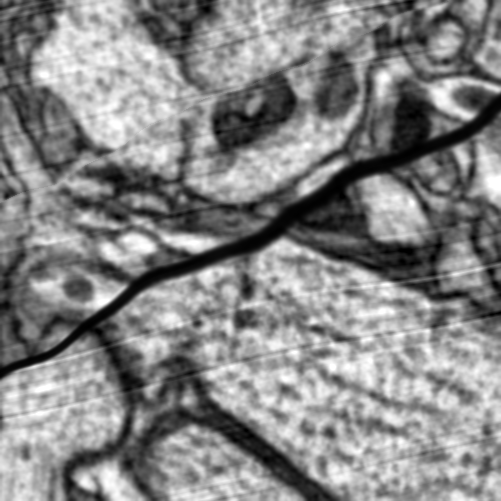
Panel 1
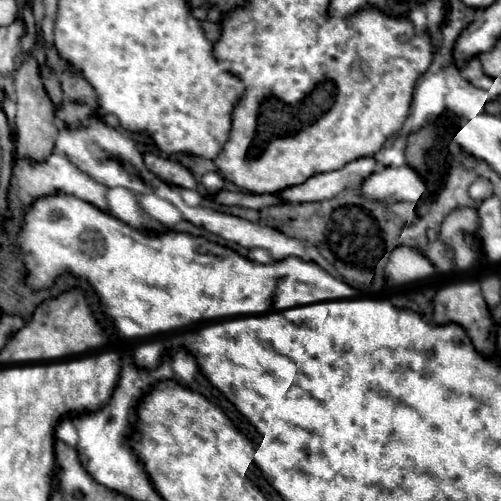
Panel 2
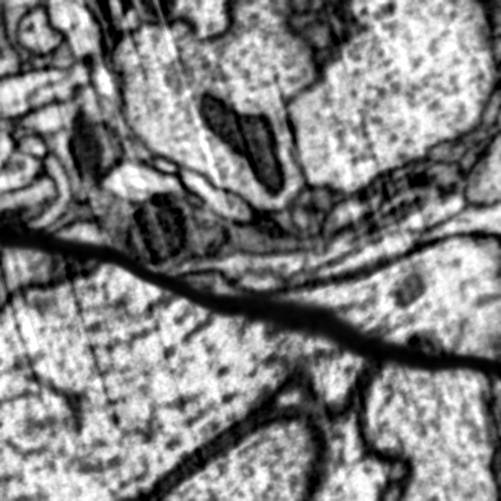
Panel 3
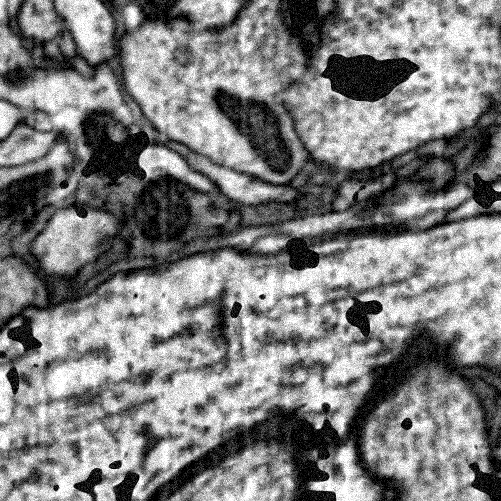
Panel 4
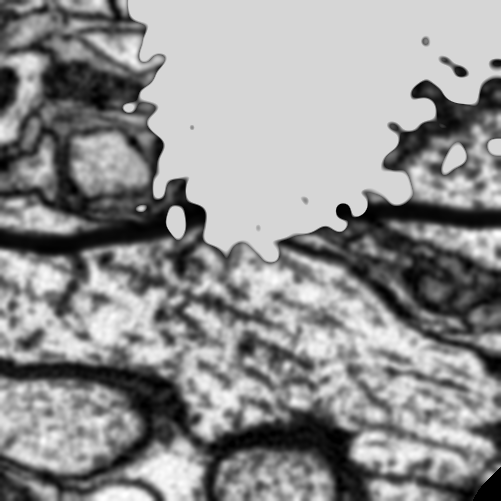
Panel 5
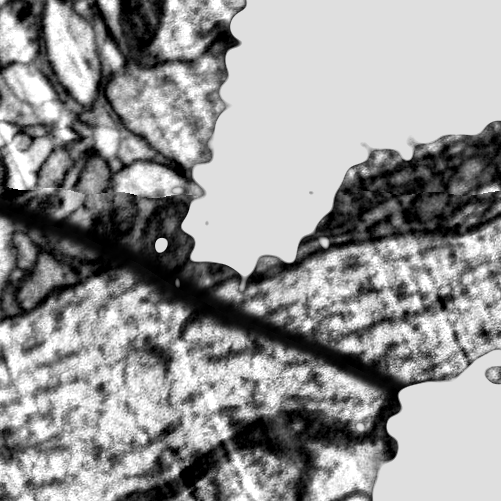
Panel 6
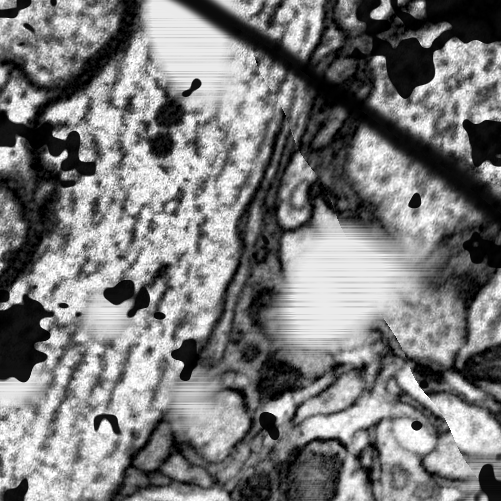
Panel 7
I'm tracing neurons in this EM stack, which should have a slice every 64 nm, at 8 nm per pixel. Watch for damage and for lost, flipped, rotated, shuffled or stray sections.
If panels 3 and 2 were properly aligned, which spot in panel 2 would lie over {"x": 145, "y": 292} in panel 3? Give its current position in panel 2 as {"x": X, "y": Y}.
{"x": 339, "y": 329}

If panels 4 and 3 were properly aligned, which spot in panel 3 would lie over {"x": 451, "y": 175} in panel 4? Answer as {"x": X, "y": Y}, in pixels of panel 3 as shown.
{"x": 448, "y": 188}

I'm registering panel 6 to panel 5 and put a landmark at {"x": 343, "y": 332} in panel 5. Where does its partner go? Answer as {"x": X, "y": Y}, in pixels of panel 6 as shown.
{"x": 393, "y": 300}

